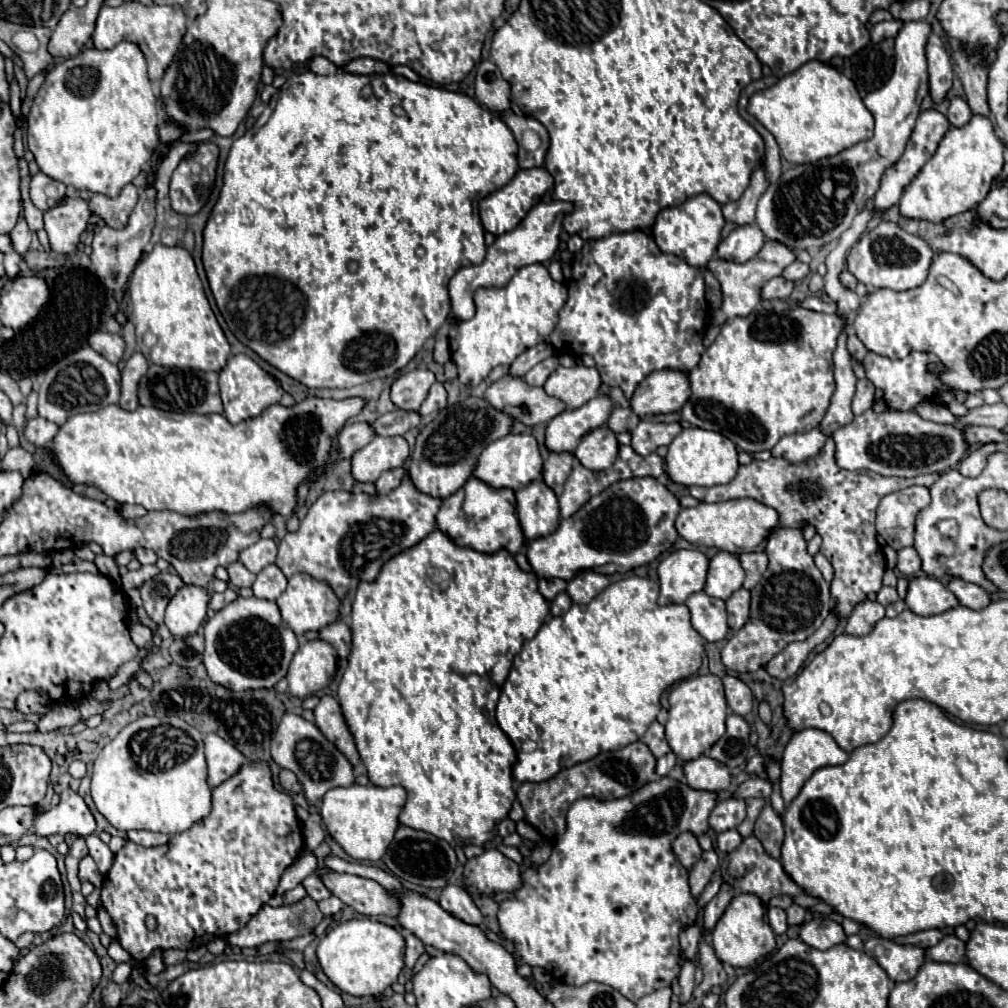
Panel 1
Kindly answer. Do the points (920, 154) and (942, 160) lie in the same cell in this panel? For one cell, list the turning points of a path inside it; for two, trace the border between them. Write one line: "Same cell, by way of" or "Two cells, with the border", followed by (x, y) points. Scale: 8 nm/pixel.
Two cells, with the border (898, 204), (905, 187), (915, 179), (919, 171), (925, 166), (925, 163), (935, 154), (939, 141), (943, 139), (949, 127), (952, 126)

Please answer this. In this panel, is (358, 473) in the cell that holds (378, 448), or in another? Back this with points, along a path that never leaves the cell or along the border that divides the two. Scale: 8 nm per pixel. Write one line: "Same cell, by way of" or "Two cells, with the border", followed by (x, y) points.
Same cell, by way of (378, 466)

